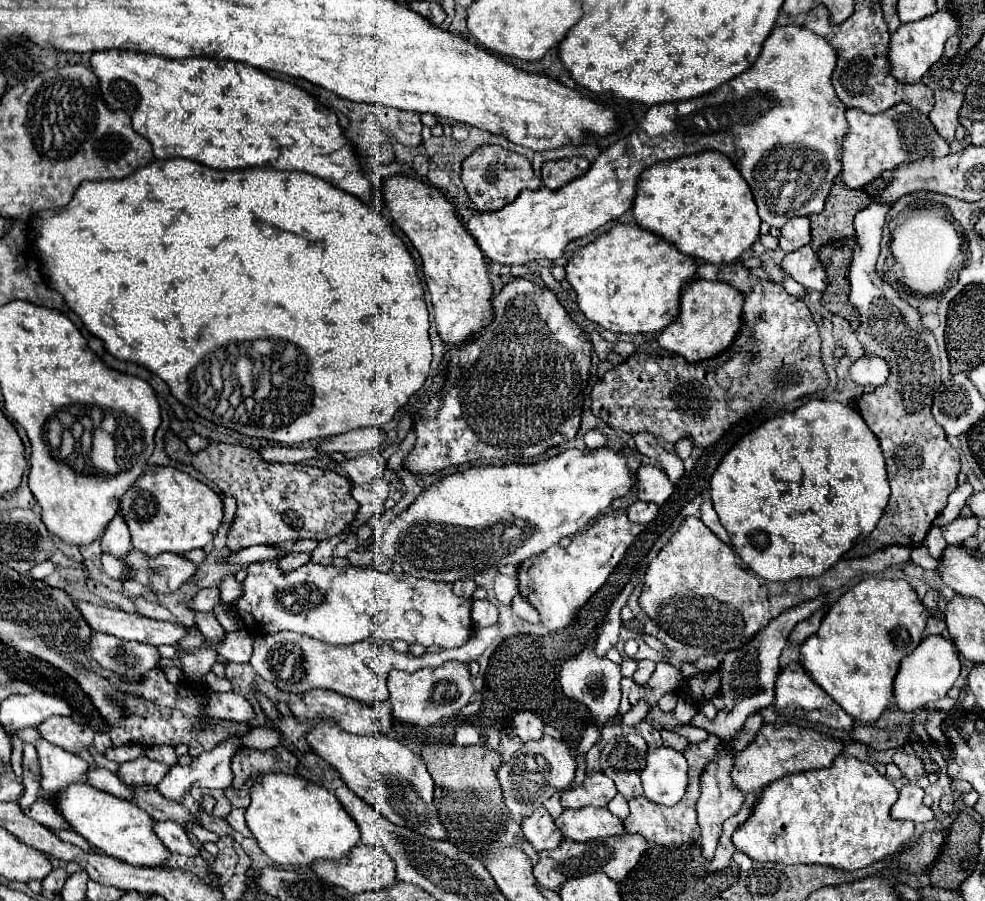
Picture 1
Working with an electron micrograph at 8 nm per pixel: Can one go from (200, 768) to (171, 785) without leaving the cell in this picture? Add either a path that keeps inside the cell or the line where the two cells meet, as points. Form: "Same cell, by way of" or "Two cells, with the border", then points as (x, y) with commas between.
Same cell, by way of (184, 781)

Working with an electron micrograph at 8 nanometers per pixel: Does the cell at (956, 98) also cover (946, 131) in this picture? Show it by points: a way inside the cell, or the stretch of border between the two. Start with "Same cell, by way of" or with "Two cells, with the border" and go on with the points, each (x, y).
Same cell, by way of (947, 115)

